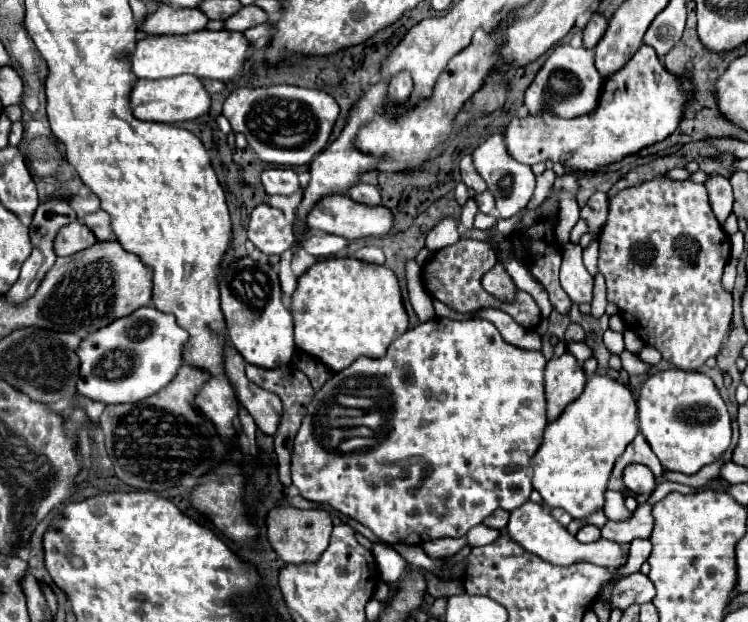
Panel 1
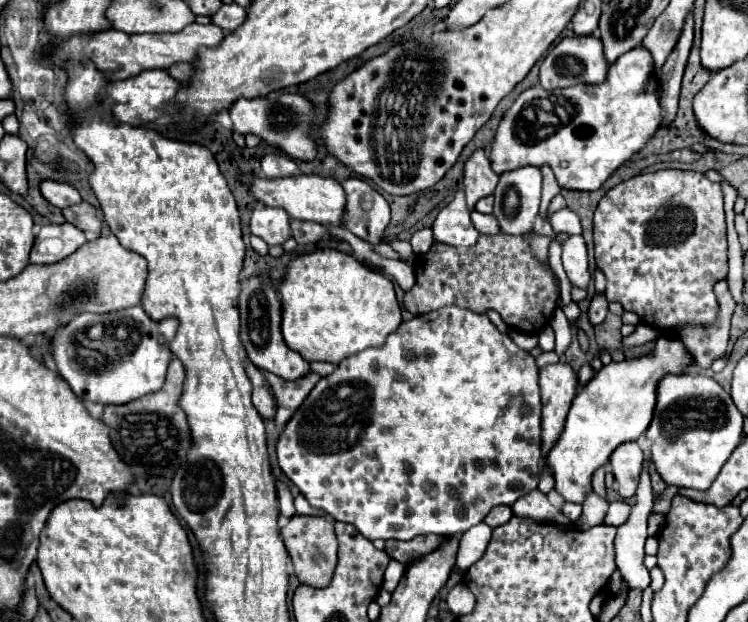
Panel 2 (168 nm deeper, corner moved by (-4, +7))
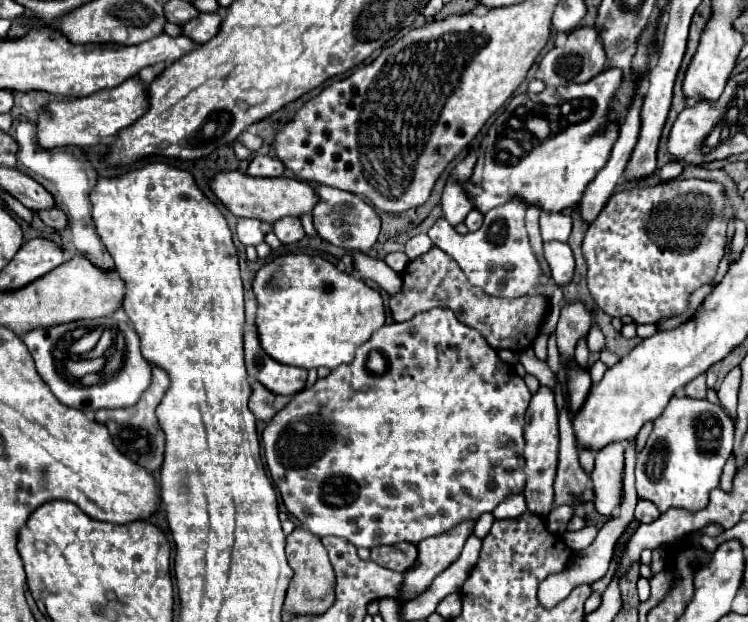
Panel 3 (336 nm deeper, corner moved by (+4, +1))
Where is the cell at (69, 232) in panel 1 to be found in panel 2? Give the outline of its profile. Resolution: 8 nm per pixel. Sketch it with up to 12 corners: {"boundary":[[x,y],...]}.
{"boundary":[[70,223],[40,229],[30,263],[56,263],[86,243]]}

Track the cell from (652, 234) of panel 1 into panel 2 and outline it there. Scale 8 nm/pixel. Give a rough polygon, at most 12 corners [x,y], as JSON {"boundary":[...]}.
{"boundary":[[660,169],[594,213],[606,299],[678,331],[718,317],[720,183]]}

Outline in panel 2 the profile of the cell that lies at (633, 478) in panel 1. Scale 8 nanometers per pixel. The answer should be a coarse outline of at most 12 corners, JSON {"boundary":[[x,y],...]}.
{"boundary":[[636,441],[620,445],[610,465],[624,499],[636,493],[646,461]]}

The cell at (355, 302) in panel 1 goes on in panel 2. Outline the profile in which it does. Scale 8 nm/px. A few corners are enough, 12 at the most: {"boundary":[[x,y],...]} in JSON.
{"boundary":[[336,249],[290,261],[284,341],[338,365],[402,323],[394,283]]}

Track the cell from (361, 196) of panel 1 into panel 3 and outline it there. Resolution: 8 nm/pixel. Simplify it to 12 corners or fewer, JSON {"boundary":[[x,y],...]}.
{"boundary":[[314,187],[316,233],[368,251],[380,219],[358,195]]}

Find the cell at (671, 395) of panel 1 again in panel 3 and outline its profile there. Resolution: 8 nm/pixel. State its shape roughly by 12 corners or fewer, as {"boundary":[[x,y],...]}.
{"boundary":[[674,395],[636,457],[638,499],[700,511],[732,419]]}

